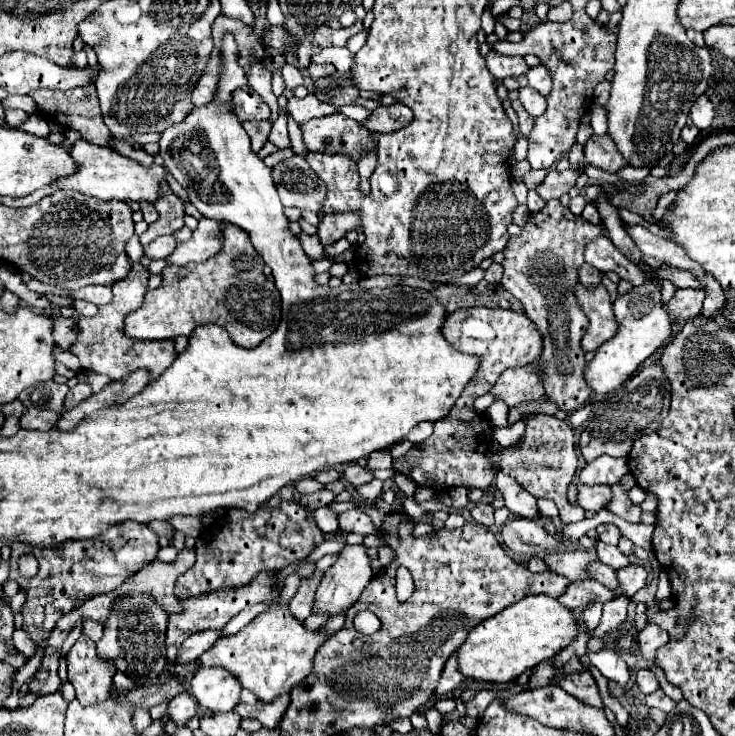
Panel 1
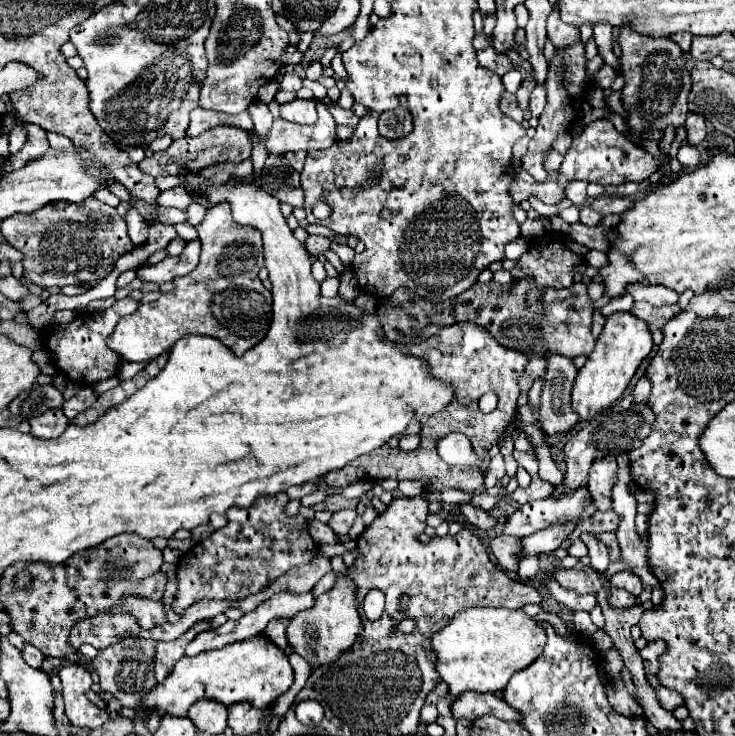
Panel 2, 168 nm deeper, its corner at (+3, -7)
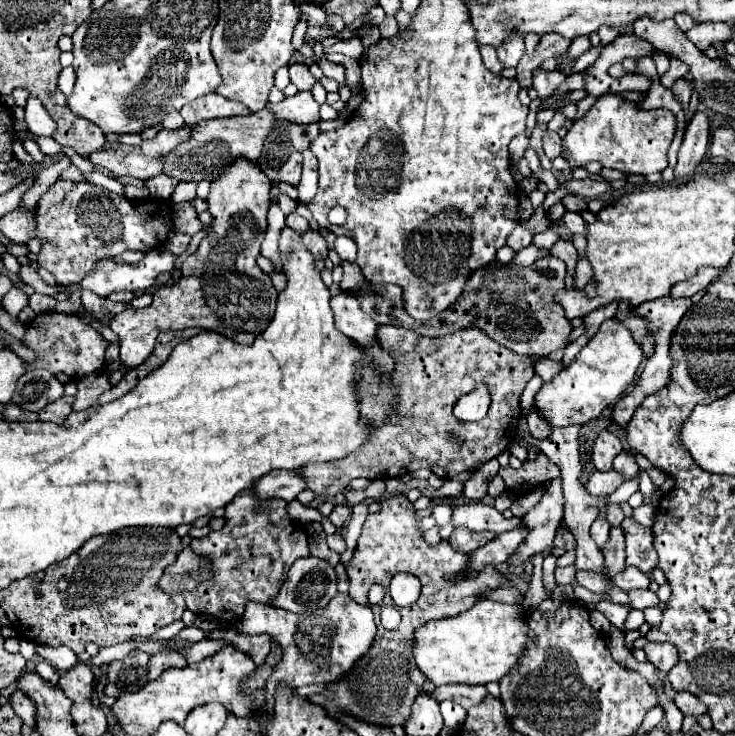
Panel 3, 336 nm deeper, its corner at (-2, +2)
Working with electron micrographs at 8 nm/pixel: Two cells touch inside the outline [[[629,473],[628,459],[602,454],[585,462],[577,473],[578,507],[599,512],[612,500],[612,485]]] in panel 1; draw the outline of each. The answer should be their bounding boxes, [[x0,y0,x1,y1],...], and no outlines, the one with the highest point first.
[[576,454,628,486],[577,483,612,512]]

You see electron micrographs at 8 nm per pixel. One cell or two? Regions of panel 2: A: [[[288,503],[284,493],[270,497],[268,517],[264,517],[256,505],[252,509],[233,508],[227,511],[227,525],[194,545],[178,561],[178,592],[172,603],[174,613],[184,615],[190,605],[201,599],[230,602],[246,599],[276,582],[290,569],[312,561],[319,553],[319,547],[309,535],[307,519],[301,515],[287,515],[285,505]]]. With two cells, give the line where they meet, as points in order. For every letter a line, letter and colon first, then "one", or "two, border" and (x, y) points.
A: one

